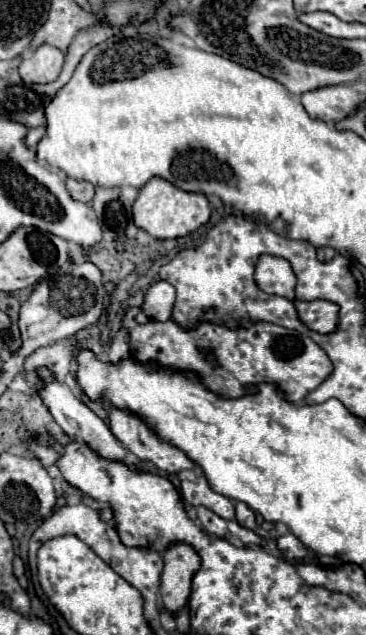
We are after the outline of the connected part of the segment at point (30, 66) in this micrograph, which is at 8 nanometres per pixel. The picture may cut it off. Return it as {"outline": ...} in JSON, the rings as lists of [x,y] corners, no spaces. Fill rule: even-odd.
{"outline":[[[40,45],[34,53],[22,59],[20,77],[26,83],[50,83],[60,75],[64,53],[52,45]]]}

